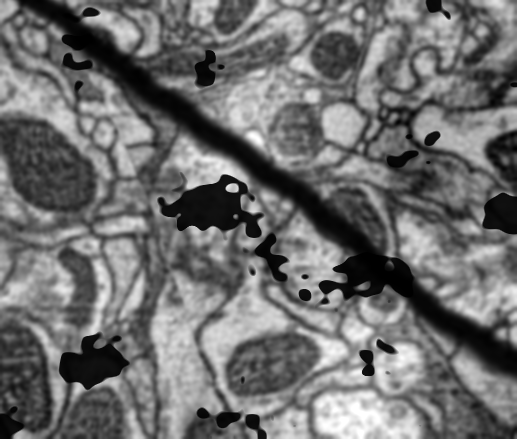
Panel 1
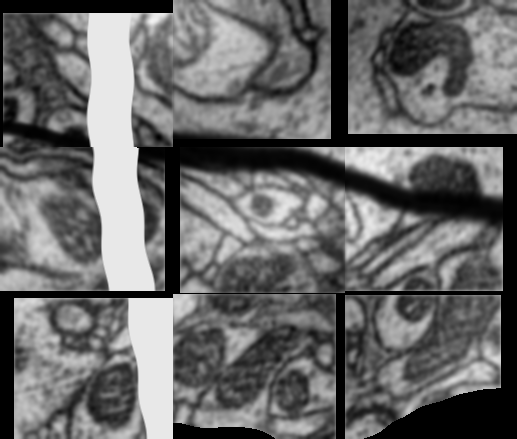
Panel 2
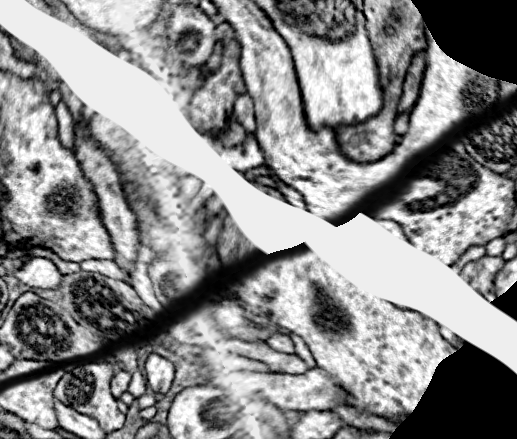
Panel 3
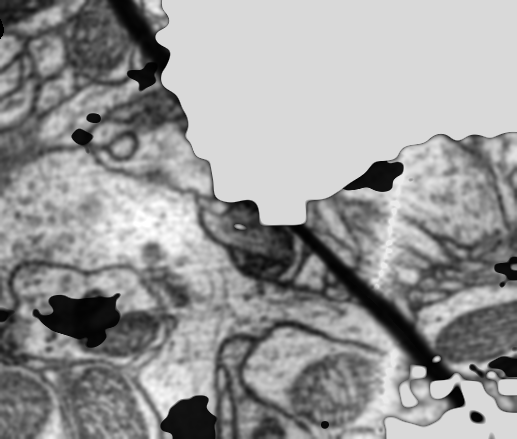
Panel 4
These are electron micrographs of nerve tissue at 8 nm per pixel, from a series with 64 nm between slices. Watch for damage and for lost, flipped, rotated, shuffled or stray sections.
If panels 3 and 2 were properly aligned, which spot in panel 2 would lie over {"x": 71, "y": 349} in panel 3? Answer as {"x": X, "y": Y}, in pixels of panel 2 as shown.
{"x": 234, "y": 349}

